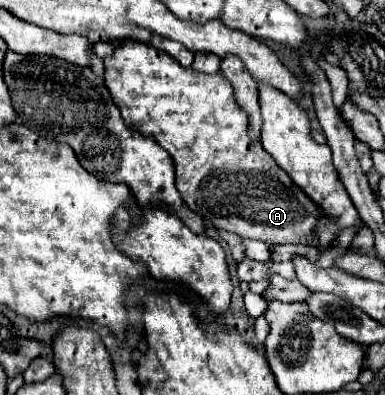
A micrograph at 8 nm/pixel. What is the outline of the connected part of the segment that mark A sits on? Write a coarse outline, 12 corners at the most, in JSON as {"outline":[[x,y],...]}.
{"outline":[[126,39],[124,123],[214,227],[314,243],[318,207],[246,133],[224,75]]}

